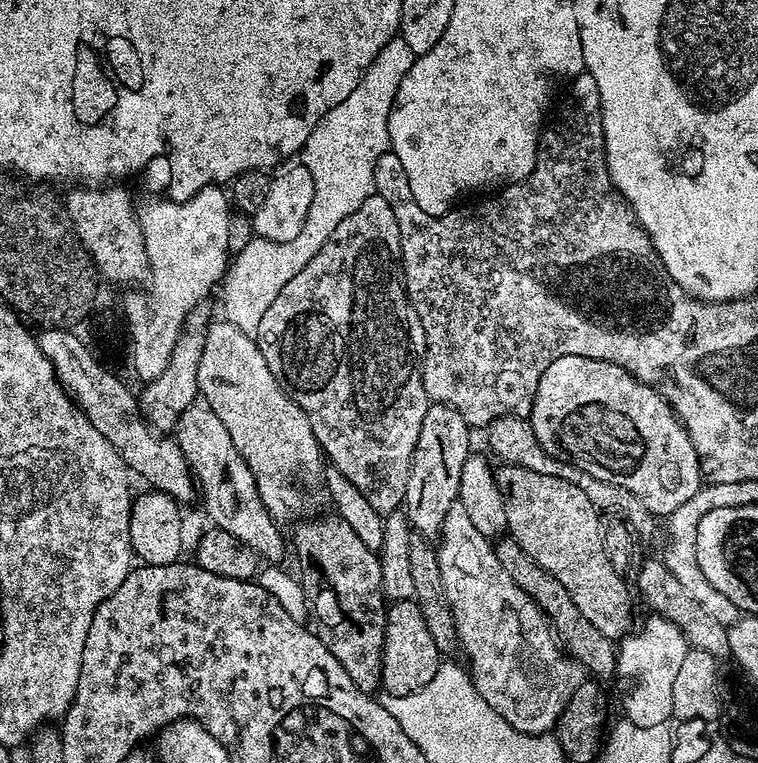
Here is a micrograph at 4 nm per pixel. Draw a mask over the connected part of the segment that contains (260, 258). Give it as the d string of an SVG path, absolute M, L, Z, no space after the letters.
M399 34L390 42L386 42L378 58L374 58L374 62L370 62L370 66L362 74L358 86L354 86L354 94L350 94L350 98L345 98L343 102L338 102L338 106L334 106L334 110L330 110L321 118L318 126L314 126L310 138L306 138L302 149L302 163L314 178L314 202L310 202L310 214L306 214L306 222L302 222L302 231L294 238L290 238L290 242L270 242L253 238L244 250L234 256L222 281L223 315L231 324L238 326L238 330L255 334L258 330L258 322L262 322L262 314L266 314L270 302L278 298L278 290L282 290L282 286L286 286L286 282L290 282L290 278L294 278L294 274L298 274L298 270L302 270L302 266L306 266L310 258L314 258L314 254L322 250L326 238L334 234L334 229L338 226L338 222L342 222L342 218L358 210L358 206L362 206L366 198L373 196L376 187L374 162L378 162L382 153L389 151L390 148L388 143L390 110L394 106L398 86L402 78L406 78L410 66L414 66L416 58L414 50L406 46L406 42Z

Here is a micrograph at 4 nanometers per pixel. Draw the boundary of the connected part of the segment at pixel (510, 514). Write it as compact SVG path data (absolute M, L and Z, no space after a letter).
M501 463L499 467L495 469L496 481L506 502L506 522L511 539L516 540L520 548L530 554L530 558L534 558L539 568L546 570L554 578L558 578L562 586L566 586L570 598L574 598L574 606L582 610L585 618L601 634L606 634L606 638L614 642L629 635L633 627L632 596L624 585L625 577L614 570L607 557L604 545L605 521L594 502L590 502L590 498L586 498L586 493L578 490L574 482L566 482L550 474L534 474L534 470L526 470L513 464Z

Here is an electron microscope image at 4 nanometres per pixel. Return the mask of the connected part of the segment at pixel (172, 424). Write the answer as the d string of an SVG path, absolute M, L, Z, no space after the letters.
M201 306L189 314L186 327L181 331L174 350L170 354L170 366L166 366L166 370L162 370L162 374L158 374L158 378L147 381L141 387L144 389L138 392L140 413L144 415L144 419L152 425L153 429L161 434L171 433L175 429L180 415L197 403L200 396L198 364L202 362L204 333L210 323L206 309L207 307Z

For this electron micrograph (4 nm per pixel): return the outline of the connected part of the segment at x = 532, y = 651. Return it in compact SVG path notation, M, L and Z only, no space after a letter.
M459 502L446 510L446 522L438 537L436 557L442 570L442 582L446 586L446 598L454 614L456 633L460 639L459 651L468 655L466 664L478 694L486 698L489 707L506 718L514 730L528 732L531 736L551 733L574 690L584 684L584 665L574 659L569 659L568 664L560 664L566 660L566 652L547 616L530 598L530 594L510 582L510 574L506 574L506 570L502 570L502 562L498 562L493 541L478 534L478 526L470 522L466 506Z

